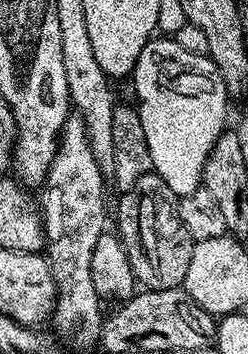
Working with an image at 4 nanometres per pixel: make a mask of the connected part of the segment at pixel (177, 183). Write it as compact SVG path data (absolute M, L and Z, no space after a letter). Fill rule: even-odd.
M153 37L142 49L130 76L130 82L136 86L136 99L140 102L138 117L142 121L142 130L146 133L146 145L150 145L152 171L170 185L178 197L194 193L202 186L206 157L220 140L220 134L226 129L228 102L230 96L214 61L207 55L189 53L182 49L175 38Z

